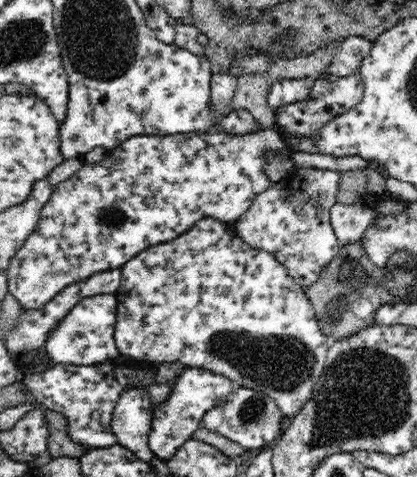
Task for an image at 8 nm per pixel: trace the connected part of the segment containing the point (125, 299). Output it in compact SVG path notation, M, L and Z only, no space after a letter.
M201 218L185 234L177 236L171 242L163 242L157 246L151 246L125 262L121 266L121 284L115 293L117 297L117 320L115 328L115 341L120 356L156 363L181 363L187 367L205 369L213 374L229 378L233 383L250 390L267 395L276 402L282 412L284 426L293 419L295 414L301 412L302 406L313 395L316 380L322 374L327 360L329 344L327 336L323 334L317 322L313 305L306 297L305 288L299 286L284 266L277 259L264 250L255 249L236 236L231 223L223 222L215 218Z

